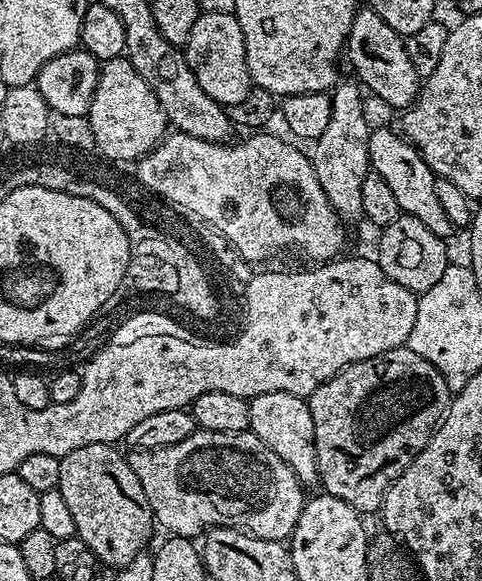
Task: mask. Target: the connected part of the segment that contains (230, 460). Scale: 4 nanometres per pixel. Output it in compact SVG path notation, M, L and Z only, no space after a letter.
M198 429L192 435L188 435L188 439L184 439L184 443L176 443L172 447L160 447L159 449L136 449L129 454L128 460L132 471L136 471L136 479L140 479L140 487L144 487L144 495L148 499L148 507L154 513L155 522L161 528L163 525L167 529L165 532L175 537L198 539L207 531L220 528L240 529L260 539L285 542L294 534L294 528L302 514L302 506L304 504L302 493L304 493L304 487L296 479L292 467L288 467L288 463L284 463L284 459L280 459L280 455L276 455L276 451L272 451L272 447L265 445L255 433L249 431L245 433L225 433L224 431Z

